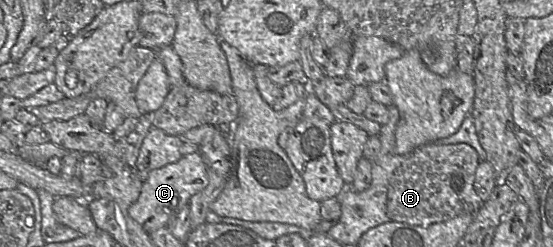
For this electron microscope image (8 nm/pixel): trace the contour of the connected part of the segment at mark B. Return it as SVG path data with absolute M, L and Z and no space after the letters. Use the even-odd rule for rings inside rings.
M430 142L416 148L395 170L387 193L387 215L391 221L428 226L464 214L475 215L483 201L474 190L477 166L481 162L477 151L468 144L438 144Z

